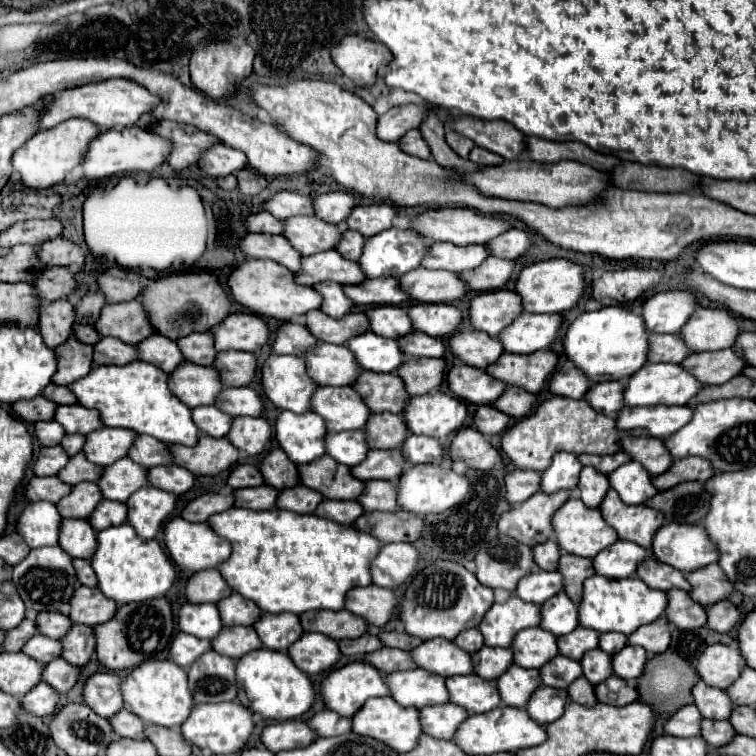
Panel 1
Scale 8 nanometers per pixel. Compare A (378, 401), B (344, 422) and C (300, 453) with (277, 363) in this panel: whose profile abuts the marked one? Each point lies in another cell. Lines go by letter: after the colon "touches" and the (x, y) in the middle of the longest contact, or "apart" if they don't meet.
A: apart
B: touches (312, 397)
C: touches (295, 412)

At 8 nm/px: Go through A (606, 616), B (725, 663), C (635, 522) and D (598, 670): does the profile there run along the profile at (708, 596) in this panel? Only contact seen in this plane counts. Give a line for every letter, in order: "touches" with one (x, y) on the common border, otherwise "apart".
A: apart
B: apart
C: apart
D: apart

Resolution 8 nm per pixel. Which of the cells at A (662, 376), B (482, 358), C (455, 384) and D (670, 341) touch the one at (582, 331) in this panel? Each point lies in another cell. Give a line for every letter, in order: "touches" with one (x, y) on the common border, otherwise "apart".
A: touches (635, 371)
B: apart
C: apart
D: touches (648, 347)

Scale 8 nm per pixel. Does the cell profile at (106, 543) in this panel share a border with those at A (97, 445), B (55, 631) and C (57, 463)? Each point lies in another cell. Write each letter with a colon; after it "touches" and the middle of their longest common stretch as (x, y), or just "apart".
A: apart
B: apart
C: apart

